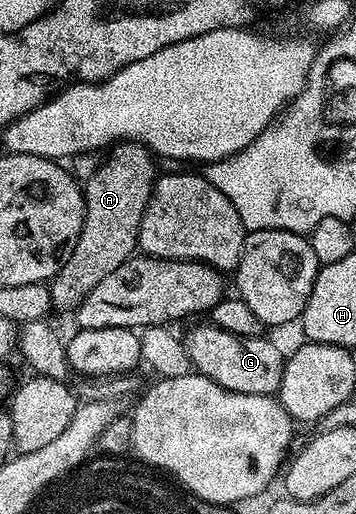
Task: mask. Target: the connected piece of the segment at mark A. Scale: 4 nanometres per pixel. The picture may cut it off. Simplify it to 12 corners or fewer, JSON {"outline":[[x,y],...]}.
{"outline":[[136,139],[84,182],[85,218],[48,284],[76,311],[138,252],[159,176]]}

